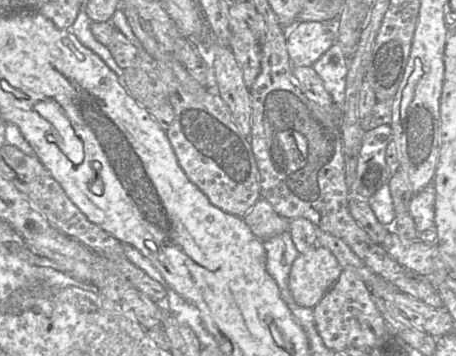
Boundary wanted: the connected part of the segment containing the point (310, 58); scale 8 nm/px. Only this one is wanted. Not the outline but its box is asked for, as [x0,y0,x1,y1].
[286,22,336,67]

